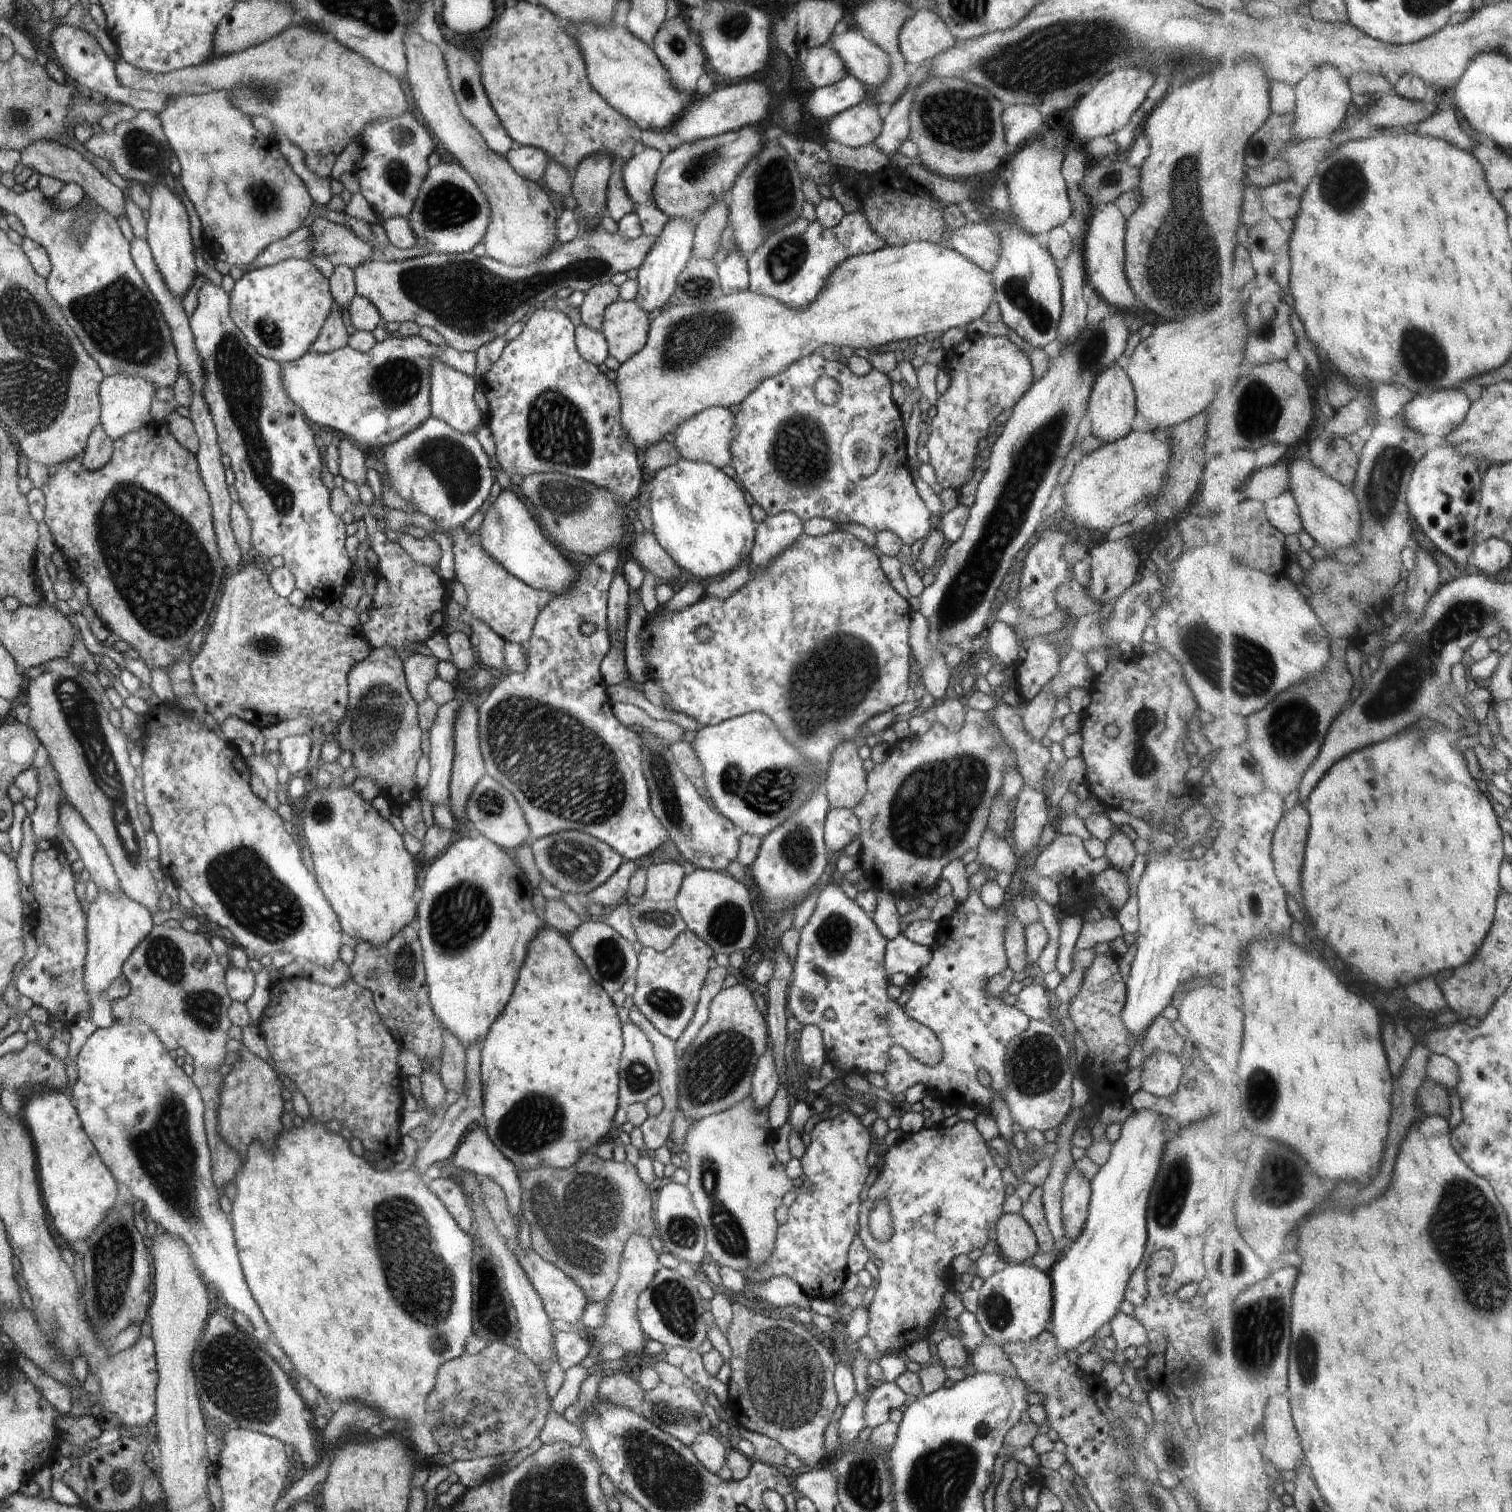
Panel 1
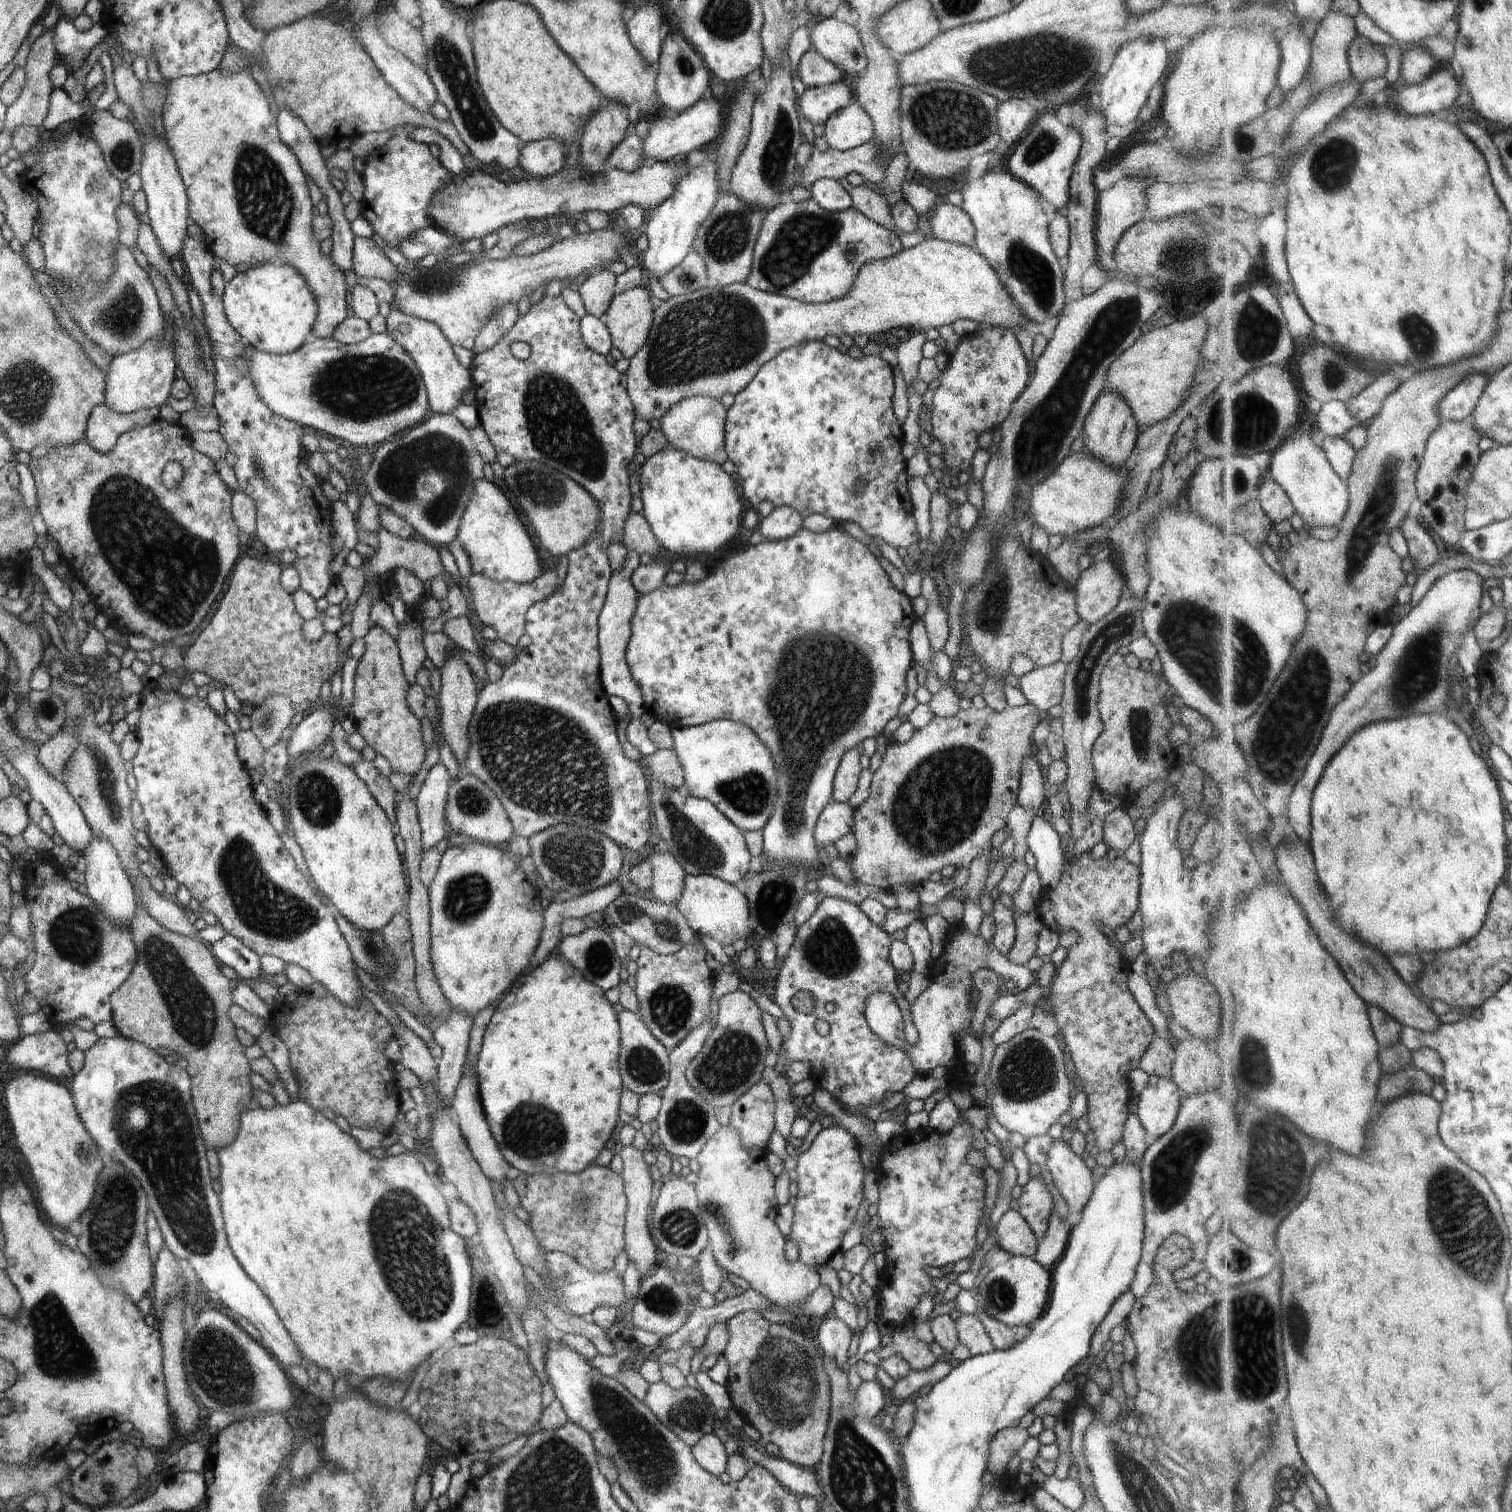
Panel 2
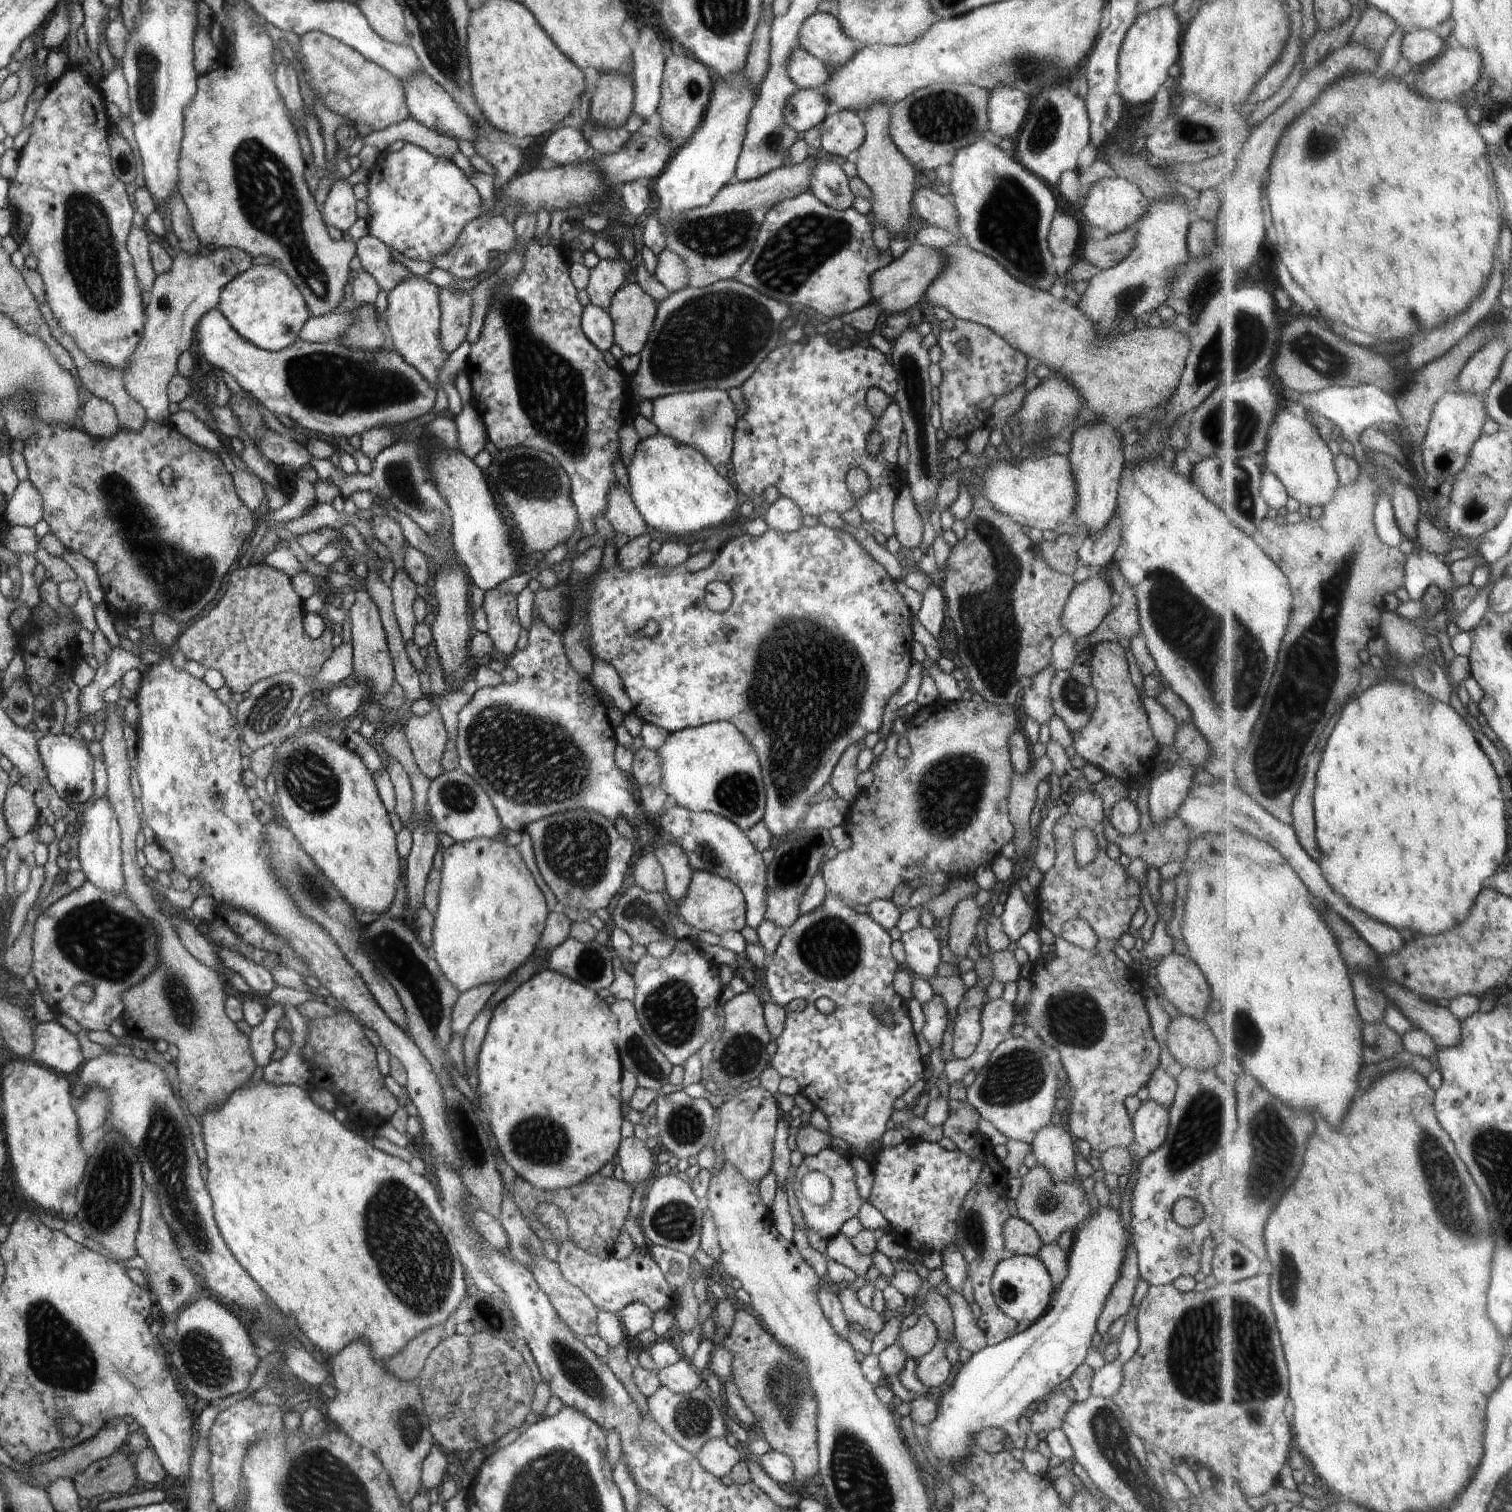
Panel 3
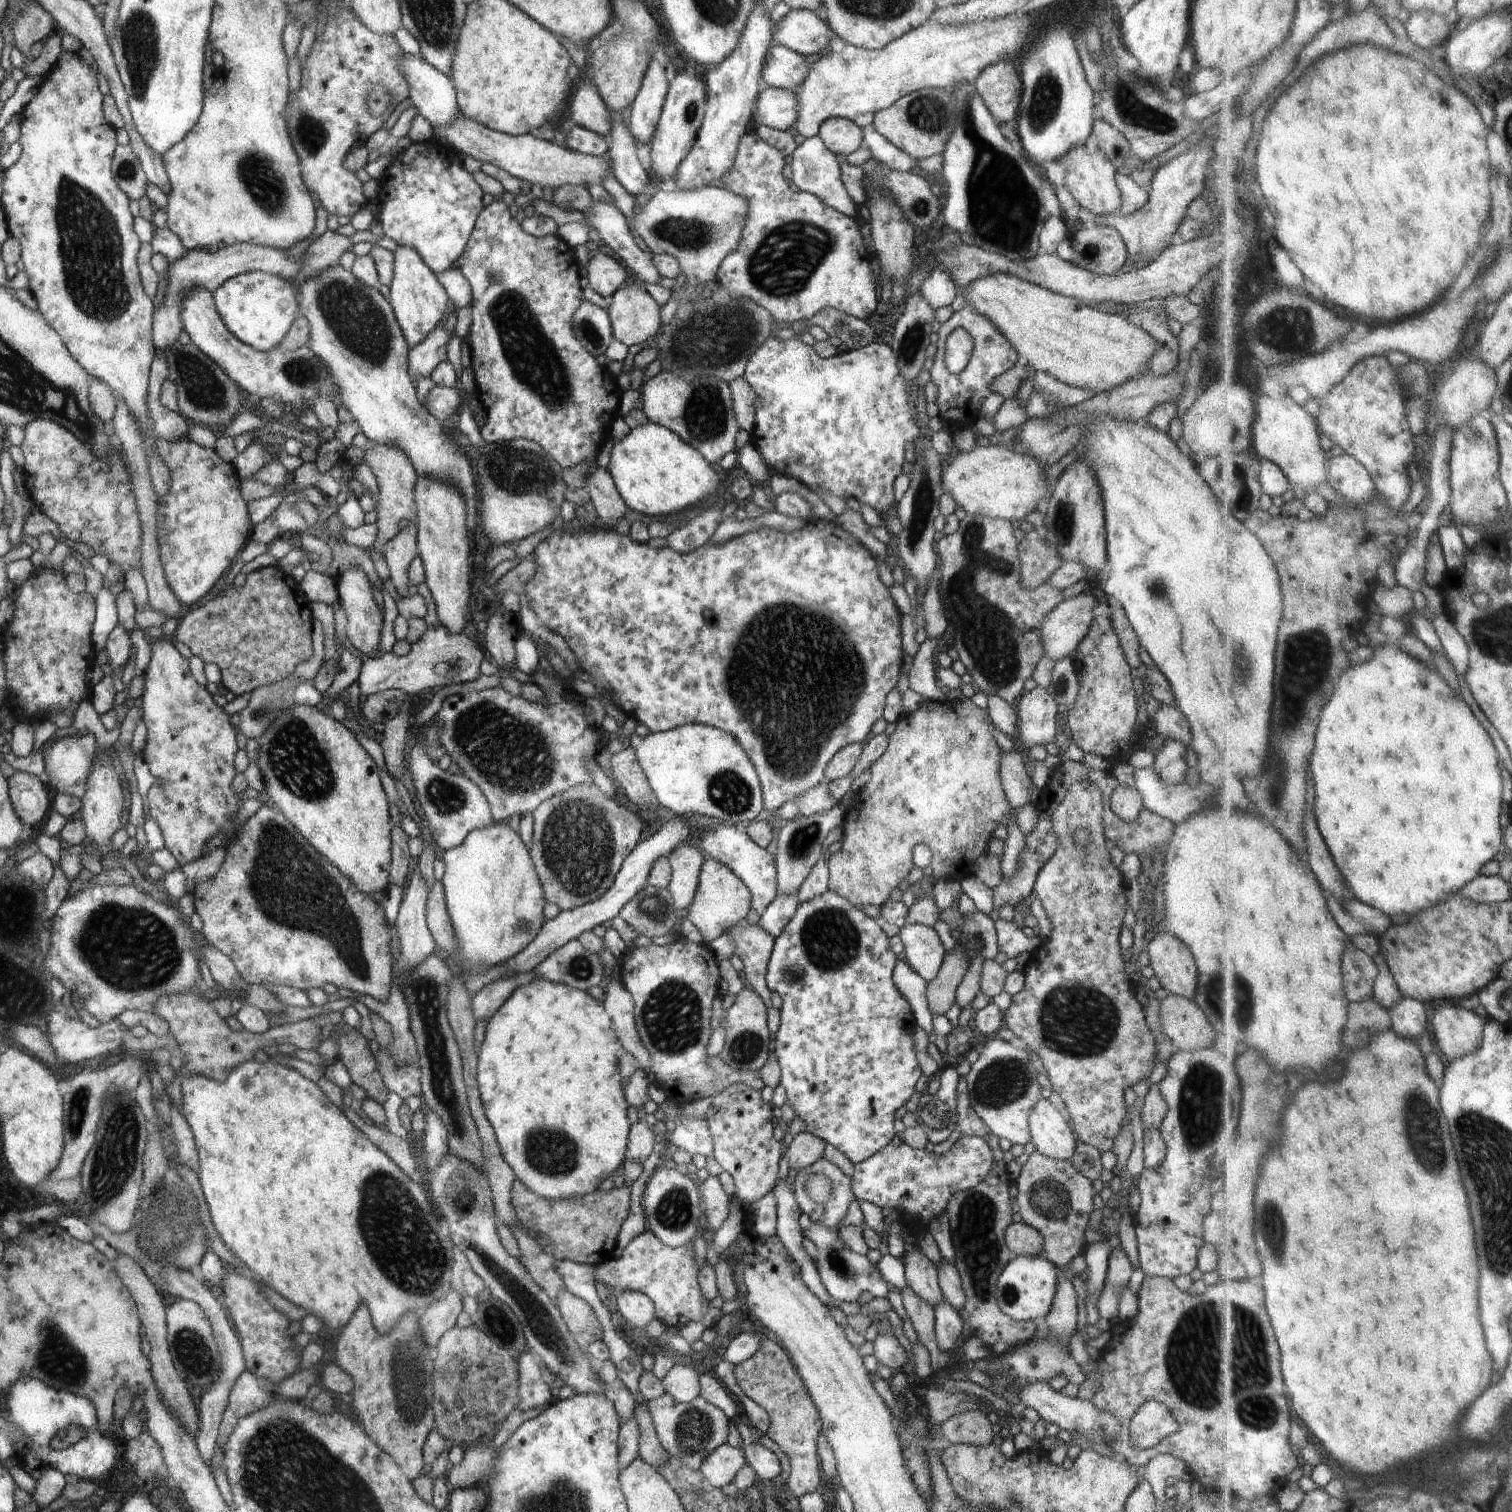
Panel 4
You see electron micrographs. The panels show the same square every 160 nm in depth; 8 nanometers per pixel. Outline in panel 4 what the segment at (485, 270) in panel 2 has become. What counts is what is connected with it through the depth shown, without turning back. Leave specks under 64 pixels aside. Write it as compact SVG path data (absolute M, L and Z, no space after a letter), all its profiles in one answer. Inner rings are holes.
M437 324L436 328L420 343L408 351L409 375L415 384L418 376L429 377L437 364L446 361L446 346L452 337L445 324Z

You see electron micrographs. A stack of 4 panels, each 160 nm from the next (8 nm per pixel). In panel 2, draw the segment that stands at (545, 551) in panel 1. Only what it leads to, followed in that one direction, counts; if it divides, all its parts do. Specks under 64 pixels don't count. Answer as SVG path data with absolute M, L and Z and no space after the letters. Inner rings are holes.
M480 478L480 480L474 482L472 496L470 496L468 506L464 510L464 516L462 516L460 524L458 524L456 539L460 541L464 552L470 557L472 572L480 574L480 576L486 576L492 582L528 583L533 582L543 574L540 556L538 556L537 552L539 547L531 542L528 532L521 524L516 510L510 504L508 498L504 496L503 492L493 482L486 480L486 478Z

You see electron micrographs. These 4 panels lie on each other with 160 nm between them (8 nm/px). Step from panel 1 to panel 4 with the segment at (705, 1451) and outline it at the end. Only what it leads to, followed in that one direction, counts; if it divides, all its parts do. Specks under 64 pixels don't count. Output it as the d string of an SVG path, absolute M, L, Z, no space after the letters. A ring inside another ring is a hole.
M726 1442L704 1457L699 1470L710 1484L723 1488L733 1482L738 1471L746 1463L743 1450Z

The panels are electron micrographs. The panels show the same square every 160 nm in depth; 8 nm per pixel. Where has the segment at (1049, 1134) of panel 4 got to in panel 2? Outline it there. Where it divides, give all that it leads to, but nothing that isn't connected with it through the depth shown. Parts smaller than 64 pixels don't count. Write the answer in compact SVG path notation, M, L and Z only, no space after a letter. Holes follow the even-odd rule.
M1062 1139L1052 1140L1046 1156L1053 1184L1068 1204L1069 1212L1083 1212L1094 1190L1093 1172Z

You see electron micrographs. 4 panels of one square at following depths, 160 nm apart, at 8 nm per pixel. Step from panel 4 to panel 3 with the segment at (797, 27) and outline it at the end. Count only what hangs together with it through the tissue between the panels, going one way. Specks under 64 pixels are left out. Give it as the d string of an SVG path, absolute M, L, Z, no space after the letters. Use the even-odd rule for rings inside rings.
M814 12L808 16L798 30L800 47L822 63L840 67L848 62L858 49L840 26L840 22L829 13Z

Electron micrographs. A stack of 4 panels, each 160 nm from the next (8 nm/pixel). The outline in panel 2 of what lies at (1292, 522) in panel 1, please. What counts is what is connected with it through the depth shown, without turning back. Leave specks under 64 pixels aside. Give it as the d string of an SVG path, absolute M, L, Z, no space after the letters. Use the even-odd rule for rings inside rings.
M1275 479L1264 481L1260 500L1273 522L1290 521L1297 513L1295 503L1290 499L1288 492Z

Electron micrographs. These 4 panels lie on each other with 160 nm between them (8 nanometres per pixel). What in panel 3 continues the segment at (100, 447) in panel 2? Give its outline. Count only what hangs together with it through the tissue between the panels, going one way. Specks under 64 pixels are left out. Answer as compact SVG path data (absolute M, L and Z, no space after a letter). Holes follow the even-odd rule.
M97 397L88 398L80 416L84 431L95 438L112 438L122 428L114 408L106 400Z

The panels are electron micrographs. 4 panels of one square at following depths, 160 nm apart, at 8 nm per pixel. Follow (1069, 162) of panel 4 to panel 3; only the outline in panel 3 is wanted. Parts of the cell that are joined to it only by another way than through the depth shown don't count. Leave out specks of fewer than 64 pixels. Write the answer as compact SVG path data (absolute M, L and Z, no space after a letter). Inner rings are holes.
M1102 178L1092 184L1088 194L1081 200L1081 212L1089 226L1104 230L1104 235L1123 232L1138 222L1146 210L1149 201L1140 192L1138 186L1125 178Z

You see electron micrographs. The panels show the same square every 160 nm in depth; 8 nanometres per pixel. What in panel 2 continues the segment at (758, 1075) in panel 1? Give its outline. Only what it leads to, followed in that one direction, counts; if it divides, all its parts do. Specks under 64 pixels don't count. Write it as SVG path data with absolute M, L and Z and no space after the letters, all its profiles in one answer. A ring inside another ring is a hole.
M762 1081L732 1104L728 1126L740 1134L744 1148L767 1149L775 1128L775 1108L774 1094Z

